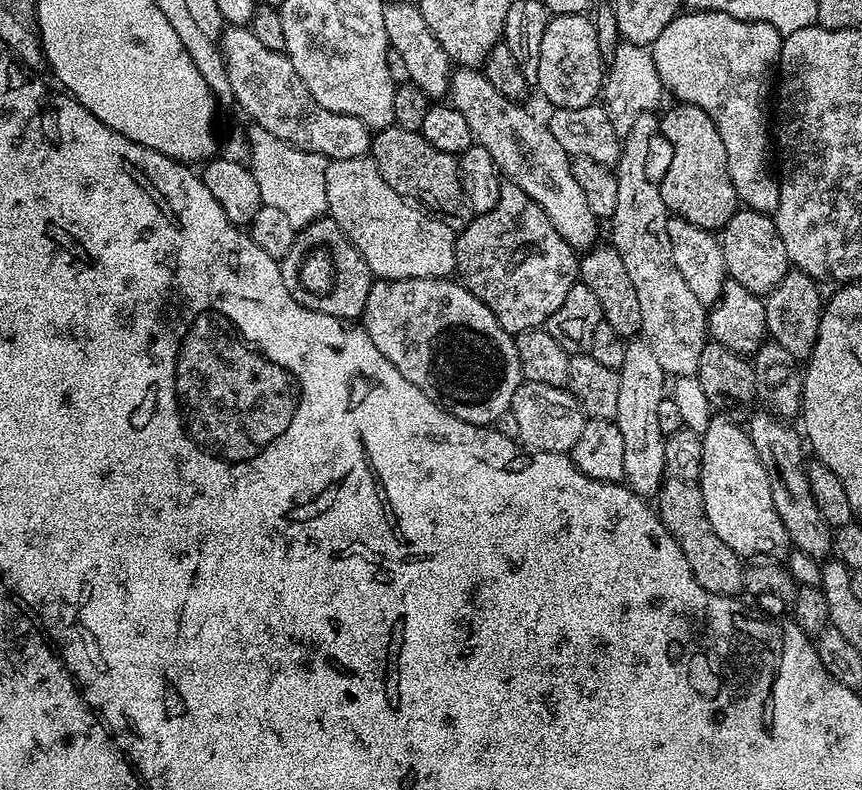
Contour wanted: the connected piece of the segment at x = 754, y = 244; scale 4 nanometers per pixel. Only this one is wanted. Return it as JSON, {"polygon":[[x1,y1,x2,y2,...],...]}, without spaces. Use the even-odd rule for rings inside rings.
{"polygon":[[740,208,719,233,724,250,728,277,731,281,750,290,755,296,764,298,778,287,782,278,791,271,792,263,786,244,778,234,775,219,769,214,752,209]]}

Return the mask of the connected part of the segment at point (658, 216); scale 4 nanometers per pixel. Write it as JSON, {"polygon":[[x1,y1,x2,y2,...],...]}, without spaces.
{"polygon":[[653,113,642,114,626,133,620,149,620,161,614,166,618,182,618,202,610,217,612,238,610,244,620,251,638,294,642,310,640,327,646,346,654,350,658,366,669,377,696,376,702,348,710,339,708,334,709,309,686,286,686,278,678,272,671,254,670,235,666,232,669,210,662,202,659,183,648,173,652,164,652,147,661,139,660,122]]}

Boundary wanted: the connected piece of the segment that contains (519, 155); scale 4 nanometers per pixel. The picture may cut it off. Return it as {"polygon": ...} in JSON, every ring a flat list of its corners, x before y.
{"polygon":[[457,67,450,77,448,98,469,123,473,143,489,151,503,179,517,184,532,198,573,249,590,250,598,240,598,217,590,210,582,186,574,179,571,156,550,131,548,118,554,116,556,107,542,88,534,86,525,101,516,102,494,88,481,69]]}

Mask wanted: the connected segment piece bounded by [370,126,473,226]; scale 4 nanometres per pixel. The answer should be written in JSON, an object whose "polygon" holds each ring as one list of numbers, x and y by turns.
{"polygon":[[395,126,381,128,373,135,370,155,386,186,390,186,390,190,394,190,399,196,413,202,419,201,425,209,457,225,463,226,471,222,473,213,463,192,462,182,459,181,457,157,430,146,430,142,426,142,426,138,419,132]]}

